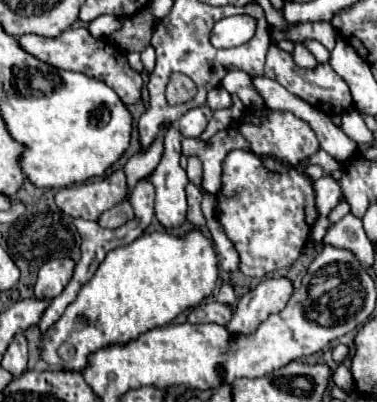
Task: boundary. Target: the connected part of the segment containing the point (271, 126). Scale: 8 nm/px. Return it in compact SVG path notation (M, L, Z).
M264 107L264 109L252 111L252 113L254 113L254 117L258 117L258 123L242 121L238 125L238 131L240 131L240 135L244 135L244 139L248 139L250 149L256 155L272 155L288 165L298 165L302 159L318 153L320 143L316 139L316 133L312 131L312 127L308 127L308 123L304 123L302 119L296 119L296 115L292 115L290 111L272 111L272 109Z

